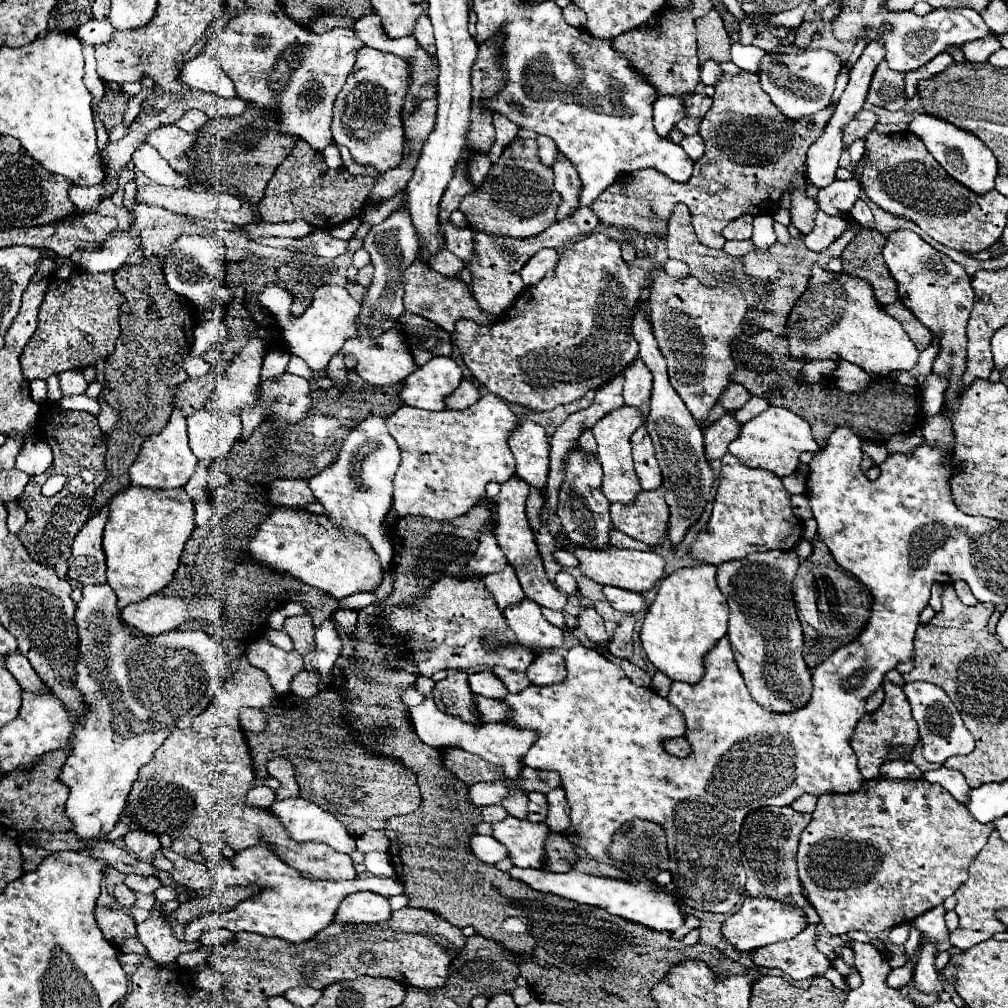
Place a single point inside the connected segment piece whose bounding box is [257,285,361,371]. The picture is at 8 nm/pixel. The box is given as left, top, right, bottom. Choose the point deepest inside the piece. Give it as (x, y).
(316, 336)

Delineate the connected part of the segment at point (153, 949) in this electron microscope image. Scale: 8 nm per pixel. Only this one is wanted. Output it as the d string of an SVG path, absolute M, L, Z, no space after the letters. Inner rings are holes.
M161 886L155 891L155 904L151 909L149 919L137 925L137 937L145 945L147 955L157 961L159 965L169 965L175 961L177 955L189 953L201 947L201 943L185 943L173 935L173 929L165 918L160 905L174 900L176 891L170 887Z

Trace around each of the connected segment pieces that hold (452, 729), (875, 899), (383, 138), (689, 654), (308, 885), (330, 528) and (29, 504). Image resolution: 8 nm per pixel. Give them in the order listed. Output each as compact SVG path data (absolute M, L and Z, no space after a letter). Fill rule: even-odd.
M427 697L421 705L411 709L411 723L417 733L417 737L435 749L441 747L459 747L465 749L473 755L479 755L481 759L489 761L491 765L497 765L505 775L511 779L521 777L519 773L523 771L525 763L523 757L531 749L531 745L537 741L537 733L533 729L521 729L511 723L485 723L485 725L469 725L457 717L449 717L441 713L431 697Z
M877 777L865 781L857 793L821 795L797 851L803 893L831 935L849 931L879 933L903 921L911 923L915 917L941 905L967 881L969 863L985 847L993 831L995 823L979 823L947 789L925 779L899 781Z
M363 47L357 53L353 71L349 73L343 89L337 95L333 109L331 133L337 145L345 145L353 159L363 165L373 165L385 173L401 161L403 153L403 127L401 107L411 85L411 61Z
M701 565L693 569L677 569L661 581L657 599L649 607L643 627L641 645L653 667L665 673L671 681L699 683L705 675L703 659L727 635L727 599L721 595L715 583L717 569L713 565Z
M259 843L251 849L235 853L231 861L225 857L205 857L205 865L213 875L217 885L225 887L245 887L245 885L261 885L263 891L251 901L241 901L233 911L215 911L205 917L195 919L185 929L185 941L199 941L201 933L207 929L229 929L233 933L251 931L265 937L279 937L290 943L302 943L312 939L318 932L333 921L333 913L337 911L339 903L349 895L363 891L363 881L313 881L301 877L295 869L285 865L277 855L269 849L269 845Z
M273 511L249 543L249 551L267 569L289 573L303 583L333 595L335 599L375 591L383 579L379 557L363 535L349 529L339 529L325 515L315 515L309 511Z
M51 401L39 403L41 415L37 421L37 437L41 437L53 451L53 463L43 475L31 477L25 491L17 503L27 513L27 523L19 531L19 541L25 545L33 561L55 569L61 579L67 579L67 559L71 557L71 543L77 535L77 529L89 519L93 497L97 487L103 485L107 477L105 453L107 453L107 435L99 429L97 419L85 411L63 411L57 409ZM49 475L63 475L67 481L63 489L53 497L43 497L41 487Z

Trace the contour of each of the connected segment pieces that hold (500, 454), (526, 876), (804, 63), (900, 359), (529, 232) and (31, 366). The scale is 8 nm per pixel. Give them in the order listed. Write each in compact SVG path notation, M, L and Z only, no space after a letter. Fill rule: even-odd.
M489 393L461 411L425 411L399 407L385 419L389 433L401 447L401 465L395 475L395 519L409 515L455 519L485 497L487 483L505 483L515 475L515 457L507 445L519 419L511 407Z
M513 867L513 875L527 883L529 887L541 891L541 893L551 893L563 899L571 899L581 905L593 905L601 907L611 915L623 917L631 923L645 925L653 931L673 931L685 923L685 917L681 915L675 897L667 893L663 887L657 883L649 881L619 881L619 879L607 879L607 877L593 877L585 875L581 871L571 869L569 873L553 873L553 871L537 871L537 869L519 869Z
M829 49L799 51L799 53L769 53L759 63L761 89L773 99L785 117L801 119L825 109L831 103L835 81L841 73L841 59Z
M813 265L813 277L801 301L793 307L787 333L791 355L813 359L845 359L859 365L871 377L889 375L893 371L909 371L917 365L919 351L909 341L907 333L901 329L893 317L883 313L883 307L875 303L873 291L863 281L853 281L845 273L833 277L833 273Z
M533 139L511 141L499 163L495 163L481 189L461 199L461 211L465 213L473 231L483 231L493 237L535 237L555 223L555 211L561 203L561 195L553 185L553 169L543 165L537 155L537 143Z
M75 269L71 281L57 281L57 277L49 277L49 289L39 307L37 329L19 357L23 377L27 381L47 379L61 371L85 369L89 365L95 367L99 359L105 361L105 357L113 353L113 345L117 343L117 309L121 309L121 293L117 293L115 289L113 273L89 275L81 269Z

